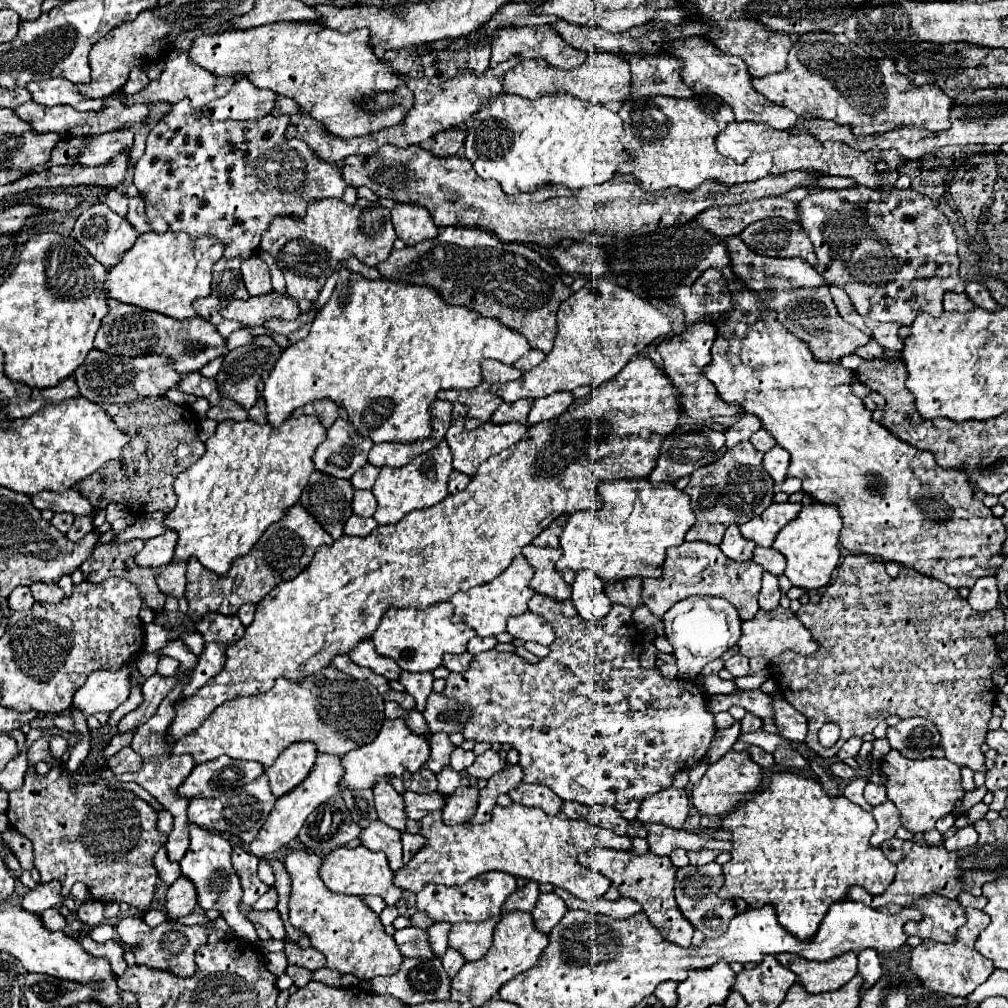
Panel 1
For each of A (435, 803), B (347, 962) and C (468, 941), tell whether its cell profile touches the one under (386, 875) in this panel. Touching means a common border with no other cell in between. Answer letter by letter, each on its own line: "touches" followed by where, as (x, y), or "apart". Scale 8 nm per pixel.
A: apart
B: touches (332, 890)
C: apart

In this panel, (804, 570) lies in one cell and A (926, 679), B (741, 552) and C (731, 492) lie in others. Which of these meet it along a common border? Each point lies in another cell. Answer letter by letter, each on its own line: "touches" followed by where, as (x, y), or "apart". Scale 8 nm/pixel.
A: touches (830, 578)
B: apart
C: apart

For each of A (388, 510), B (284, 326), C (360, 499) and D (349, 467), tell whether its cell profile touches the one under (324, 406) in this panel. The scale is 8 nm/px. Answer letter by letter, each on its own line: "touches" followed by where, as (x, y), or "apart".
A: apart
B: apart
C: apart
D: touches (336, 418)

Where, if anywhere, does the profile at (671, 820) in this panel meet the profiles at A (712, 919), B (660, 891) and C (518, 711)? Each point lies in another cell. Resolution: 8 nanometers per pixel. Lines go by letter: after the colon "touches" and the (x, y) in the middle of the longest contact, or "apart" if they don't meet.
A: apart
B: apart
C: touches (650, 794)

